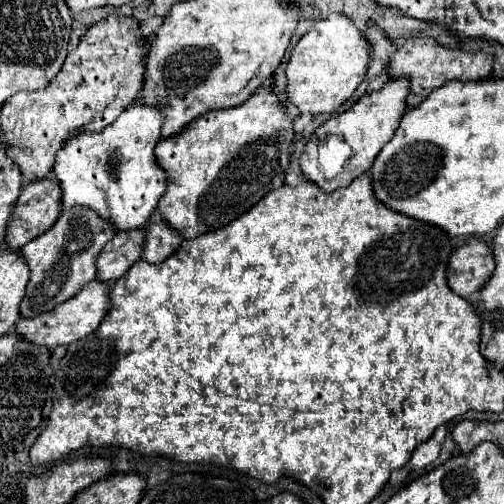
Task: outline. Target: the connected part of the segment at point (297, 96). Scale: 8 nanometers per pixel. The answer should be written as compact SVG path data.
M331 13L327 19L317 21L313 31L305 33L291 51L287 63L287 99L301 113L319 115L335 111L365 79L371 65L371 51L371 43L343 13Z

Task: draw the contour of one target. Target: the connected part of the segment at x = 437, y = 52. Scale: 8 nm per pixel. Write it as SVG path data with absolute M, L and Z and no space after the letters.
M411 37L403 47L399 47L399 51L395 51L391 55L387 71L393 77L407 75L411 79L411 91L409 91L409 97L407 97L407 105L417 107L433 89L441 87L443 83L447 83L451 79L467 81L467 79L489 77L491 71L493 71L493 55L487 55L483 51L467 53L467 51L461 51L461 49L451 49L447 45L439 45L431 37Z

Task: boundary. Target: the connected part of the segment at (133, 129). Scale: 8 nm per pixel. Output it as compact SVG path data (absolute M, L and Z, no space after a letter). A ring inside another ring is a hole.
M135 103L133 107L127 107L111 125L107 125L99 133L79 133L77 137L69 139L65 147L59 149L53 175L59 179L63 189L63 207L73 205L87 205L95 209L101 217L111 219L117 227L117 231L129 231L143 227L151 213L155 211L159 199L163 197L167 189L167 175L163 169L159 169L157 157L153 153L155 145L161 141L161 127L163 127L165 115L161 107Z

